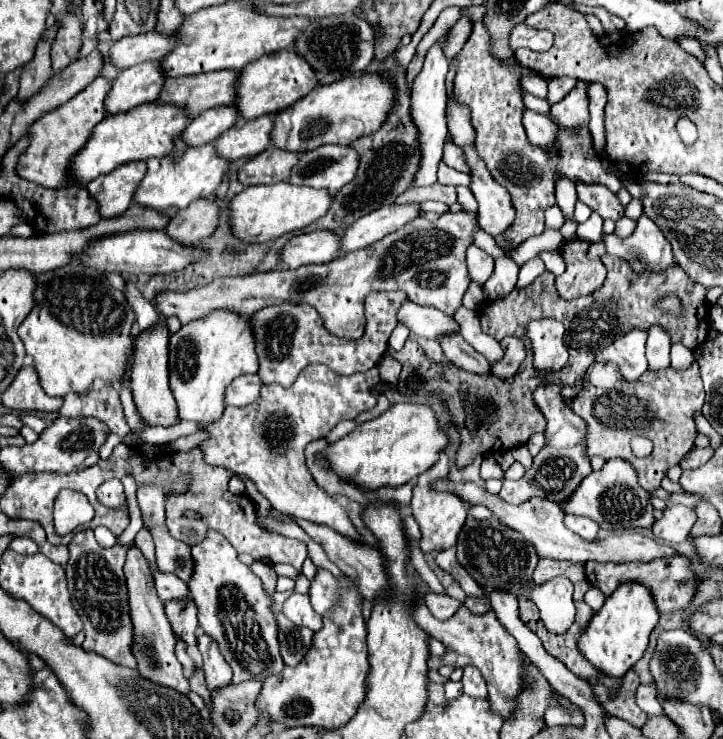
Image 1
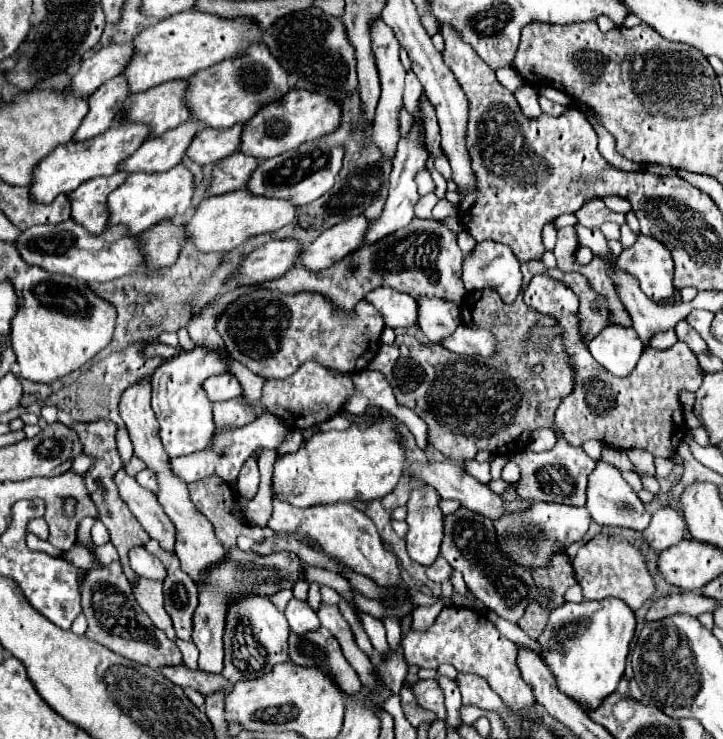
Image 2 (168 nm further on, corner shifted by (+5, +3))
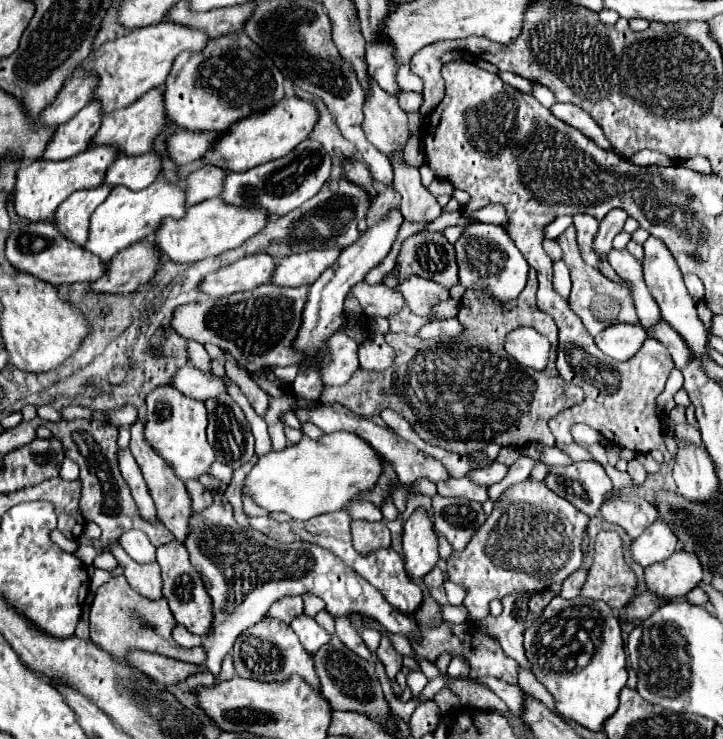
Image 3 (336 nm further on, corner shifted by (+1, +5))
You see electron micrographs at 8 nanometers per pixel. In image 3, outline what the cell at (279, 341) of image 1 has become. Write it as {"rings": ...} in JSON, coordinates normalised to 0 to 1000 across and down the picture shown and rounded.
{"rings":[[[364,384],[347,395],[253,411],[242,417],[237,444],[259,463],[267,460],[275,465],[300,465],[317,474],[317,479],[344,503],[358,503],[358,498],[378,495],[405,495],[414,493],[414,482],[402,471],[402,460],[408,460],[408,447],[414,447],[419,411],[425,409],[422,403],[425,390],[402,392]]]}

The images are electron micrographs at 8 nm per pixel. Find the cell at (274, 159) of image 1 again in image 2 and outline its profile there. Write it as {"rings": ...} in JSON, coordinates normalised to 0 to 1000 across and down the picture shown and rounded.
{"rings":[[[325,206],[308,214],[295,227],[295,249],[292,249],[289,263],[297,265],[297,263],[311,263],[311,260],[342,254],[342,246],[347,244],[347,235],[353,233],[355,225],[358,225],[358,217],[336,206]]]}

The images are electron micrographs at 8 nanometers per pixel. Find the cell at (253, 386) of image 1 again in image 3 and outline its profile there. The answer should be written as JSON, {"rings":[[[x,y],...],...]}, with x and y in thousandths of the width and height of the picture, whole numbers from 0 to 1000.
{"rings":[[[256,493],[250,495],[239,512],[237,512],[237,522],[245,525],[250,533],[270,539],[270,541],[286,541],[286,539],[297,539],[306,530],[311,530],[311,520],[306,512],[295,509],[295,506],[281,506],[275,503],[270,495]]]}

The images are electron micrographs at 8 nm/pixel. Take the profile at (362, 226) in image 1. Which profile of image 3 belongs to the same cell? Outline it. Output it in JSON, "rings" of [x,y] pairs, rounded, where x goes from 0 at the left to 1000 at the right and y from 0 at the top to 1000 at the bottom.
{"rings":[[[430,338],[419,344],[405,344],[391,349],[375,373],[375,384],[408,390],[430,387],[450,363],[455,363],[469,349],[469,338]]]}

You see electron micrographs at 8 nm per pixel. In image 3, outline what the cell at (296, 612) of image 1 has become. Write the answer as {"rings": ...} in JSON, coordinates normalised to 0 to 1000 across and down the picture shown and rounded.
{"rings":[[[425,831],[408,836],[402,842],[402,847],[405,847],[408,858],[414,861],[419,877],[427,885],[436,885],[444,874],[450,874],[458,866],[458,861],[452,855],[447,855],[447,850],[441,850],[441,844],[430,834],[425,834]]]}

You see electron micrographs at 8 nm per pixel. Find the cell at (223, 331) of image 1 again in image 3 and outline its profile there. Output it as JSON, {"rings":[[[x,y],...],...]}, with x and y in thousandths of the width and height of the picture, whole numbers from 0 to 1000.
{"rings":[[[234,520],[217,525],[203,536],[203,563],[201,563],[201,598],[239,633],[242,644],[253,652],[281,644],[297,622],[295,606],[284,590],[286,555],[281,544],[264,541],[250,530],[242,530]]]}

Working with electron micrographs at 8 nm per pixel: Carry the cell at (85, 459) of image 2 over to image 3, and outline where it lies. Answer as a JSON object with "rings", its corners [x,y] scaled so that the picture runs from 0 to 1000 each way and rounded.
{"rings":[[[93,622],[84,628],[84,636],[82,636],[82,644],[87,650],[107,650],[109,647],[109,631],[101,625],[101,622]]]}

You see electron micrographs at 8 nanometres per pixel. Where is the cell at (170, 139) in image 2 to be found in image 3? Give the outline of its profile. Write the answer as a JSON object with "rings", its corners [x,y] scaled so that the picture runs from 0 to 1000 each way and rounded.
{"rings":[[[203,206],[198,211],[165,211],[145,233],[145,249],[151,252],[173,252],[178,257],[203,254],[223,235],[223,214],[214,206]]]}

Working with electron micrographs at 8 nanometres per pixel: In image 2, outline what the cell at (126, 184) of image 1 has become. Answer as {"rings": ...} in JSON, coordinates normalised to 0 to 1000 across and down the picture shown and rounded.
{"rings":[[[162,233],[148,241],[126,241],[95,263],[98,271],[98,292],[104,300],[115,303],[126,317],[137,317],[148,309],[151,287],[148,287],[148,265],[173,246],[178,233]]]}

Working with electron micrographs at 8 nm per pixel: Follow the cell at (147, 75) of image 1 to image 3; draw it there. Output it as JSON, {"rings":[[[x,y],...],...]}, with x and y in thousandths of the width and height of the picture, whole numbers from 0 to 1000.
{"rings":[[[129,135],[123,138],[104,160],[98,160],[93,168],[82,171],[76,181],[71,184],[71,195],[62,198],[62,206],[57,217],[93,217],[109,206],[118,206],[118,200],[126,195],[126,187],[134,181],[140,171],[140,146]]]}

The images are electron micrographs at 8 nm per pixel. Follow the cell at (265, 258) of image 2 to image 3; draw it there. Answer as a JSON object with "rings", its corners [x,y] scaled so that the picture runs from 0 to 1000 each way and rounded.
{"rings":[[[350,344],[328,352],[300,368],[284,373],[275,392],[295,403],[311,403],[325,395],[342,395],[361,384],[369,384],[375,368],[380,365],[380,352],[372,344]]]}

